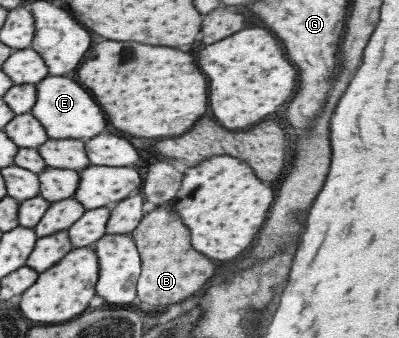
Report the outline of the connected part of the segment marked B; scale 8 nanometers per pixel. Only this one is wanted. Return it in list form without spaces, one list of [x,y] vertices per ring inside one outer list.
[[[164,203],[160,207],[148,207],[135,230],[129,234],[141,257],[141,274],[137,279],[137,304],[163,314],[174,304],[200,293],[202,285],[214,275],[216,265],[190,245],[190,233],[174,207]]]

